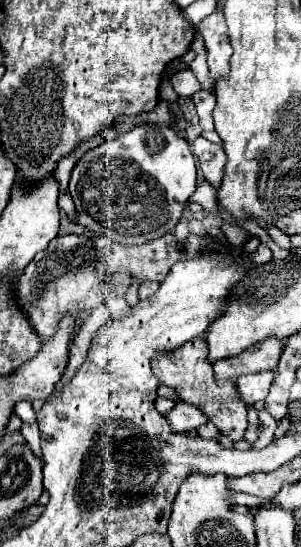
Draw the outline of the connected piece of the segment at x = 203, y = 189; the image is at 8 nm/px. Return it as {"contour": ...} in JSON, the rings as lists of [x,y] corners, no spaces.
{"contour":[[[204,180],[204,182],[198,184],[198,190],[196,190],[196,194],[190,198],[190,202],[198,202],[198,204],[204,208],[204,212],[214,214],[216,218],[220,218],[220,212],[218,212],[218,206],[216,206],[214,194],[216,194],[214,186],[212,186],[208,180]]]}

